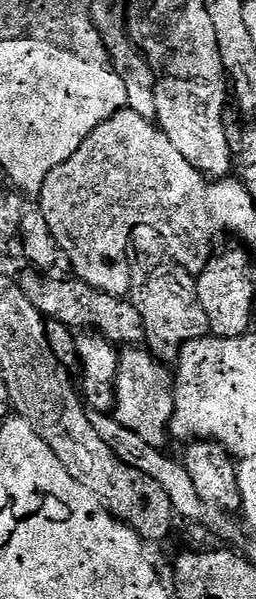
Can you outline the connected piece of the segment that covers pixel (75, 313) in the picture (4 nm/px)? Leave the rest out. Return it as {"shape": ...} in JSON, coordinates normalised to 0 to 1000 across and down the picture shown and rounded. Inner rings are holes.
{"shape":[[[113,447],[90,452],[66,466],[94,494],[109,497],[125,514],[141,514],[164,523],[168,533],[246,548],[320,544],[305,548],[375,556],[477,581],[520,579],[559,569],[570,559],[563,538],[547,534],[547,524],[512,503],[457,491],[391,487],[316,467],[207,471],[188,462],[195,461],[168,461],[145,449]]]}

